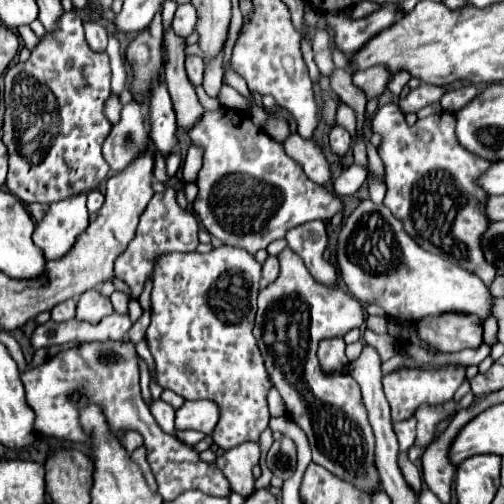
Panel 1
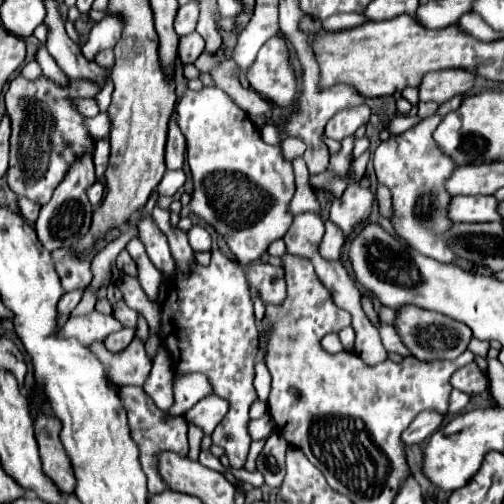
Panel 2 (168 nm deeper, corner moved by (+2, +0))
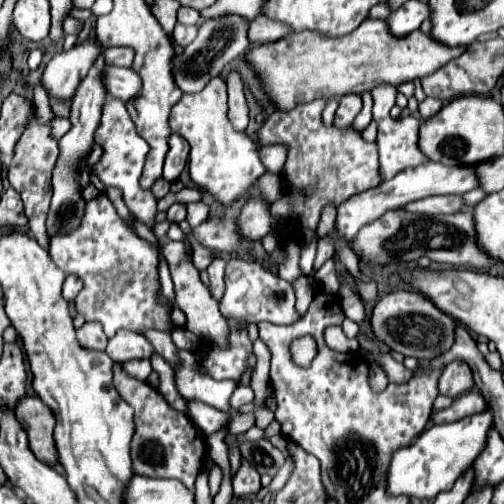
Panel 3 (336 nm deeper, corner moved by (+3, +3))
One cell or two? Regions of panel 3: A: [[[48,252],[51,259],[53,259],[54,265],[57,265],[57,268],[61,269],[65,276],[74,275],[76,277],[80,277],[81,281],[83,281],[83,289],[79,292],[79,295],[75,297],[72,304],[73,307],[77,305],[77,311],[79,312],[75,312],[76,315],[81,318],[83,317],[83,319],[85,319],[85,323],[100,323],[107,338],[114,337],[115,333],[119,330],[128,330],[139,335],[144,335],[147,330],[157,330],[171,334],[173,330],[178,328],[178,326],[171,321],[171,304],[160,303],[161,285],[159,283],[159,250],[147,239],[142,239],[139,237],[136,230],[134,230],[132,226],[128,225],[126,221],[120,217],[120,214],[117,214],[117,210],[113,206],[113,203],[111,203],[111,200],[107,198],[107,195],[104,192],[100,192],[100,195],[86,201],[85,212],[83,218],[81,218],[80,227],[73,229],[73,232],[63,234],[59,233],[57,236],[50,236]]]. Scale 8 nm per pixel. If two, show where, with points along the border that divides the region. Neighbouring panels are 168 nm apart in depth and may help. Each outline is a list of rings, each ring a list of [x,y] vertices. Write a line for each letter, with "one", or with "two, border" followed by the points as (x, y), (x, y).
A: one

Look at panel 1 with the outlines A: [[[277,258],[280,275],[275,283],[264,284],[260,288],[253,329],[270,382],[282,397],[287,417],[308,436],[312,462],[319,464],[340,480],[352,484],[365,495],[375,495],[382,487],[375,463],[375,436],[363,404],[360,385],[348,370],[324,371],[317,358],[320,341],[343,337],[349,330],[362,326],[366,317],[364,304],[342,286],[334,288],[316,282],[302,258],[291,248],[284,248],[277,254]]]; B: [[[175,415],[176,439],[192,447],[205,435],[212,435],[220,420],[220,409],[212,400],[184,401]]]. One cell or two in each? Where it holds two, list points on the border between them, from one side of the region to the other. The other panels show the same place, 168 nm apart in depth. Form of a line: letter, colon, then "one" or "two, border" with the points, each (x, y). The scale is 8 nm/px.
A: one
B: two, border (176, 429), (193, 429), (205, 434)

